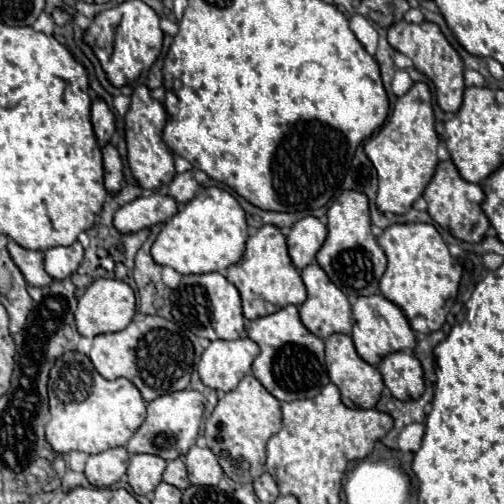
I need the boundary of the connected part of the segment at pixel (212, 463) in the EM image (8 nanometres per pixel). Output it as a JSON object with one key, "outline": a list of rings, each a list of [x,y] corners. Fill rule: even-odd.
{"outline":[[[193,446],[185,456],[185,464],[189,472],[189,482],[197,486],[217,486],[223,476],[217,456],[209,448]]]}

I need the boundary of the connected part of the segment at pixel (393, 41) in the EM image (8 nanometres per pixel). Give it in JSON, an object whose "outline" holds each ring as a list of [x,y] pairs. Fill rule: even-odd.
{"outline":[[[397,22],[389,28],[389,44],[397,50],[403,52],[405,56],[409,56],[415,64],[415,68],[423,74],[427,74],[427,78],[435,84],[435,92],[437,92],[437,104],[441,106],[443,112],[457,112],[461,102],[463,102],[463,60],[457,54],[457,50],[447,42],[447,38],[443,36],[441,28],[433,22],[423,22],[423,24],[411,24],[411,22]]]}

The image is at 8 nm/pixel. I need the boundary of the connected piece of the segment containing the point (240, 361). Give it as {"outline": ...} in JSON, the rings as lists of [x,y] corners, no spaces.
{"outline":[[[239,338],[239,340],[231,340],[231,342],[215,340],[215,342],[211,342],[211,346],[201,356],[199,376],[201,376],[205,386],[229,392],[229,390],[233,390],[239,384],[239,380],[247,372],[251,372],[251,364],[253,364],[257,354],[259,354],[259,346],[251,338]]]}

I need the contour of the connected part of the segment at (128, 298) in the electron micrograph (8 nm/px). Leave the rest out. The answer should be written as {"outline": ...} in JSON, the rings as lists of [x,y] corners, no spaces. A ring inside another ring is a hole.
{"outline":[[[99,278],[95,280],[85,294],[79,298],[79,306],[75,310],[75,324],[79,334],[93,338],[97,334],[107,334],[107,332],[119,332],[129,326],[135,314],[135,294],[129,284],[123,280],[113,280],[113,278]]]}

